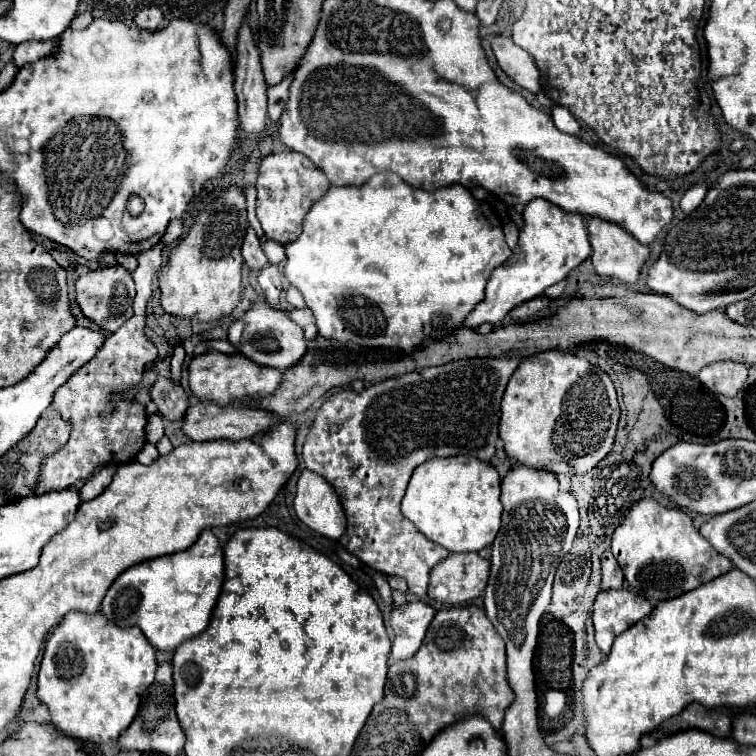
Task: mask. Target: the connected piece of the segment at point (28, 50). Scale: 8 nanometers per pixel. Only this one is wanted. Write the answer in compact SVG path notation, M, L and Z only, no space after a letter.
M59 36L51 38L51 40L45 40L45 42L37 42L37 40L31 40L31 42L23 42L15 48L15 64L21 68L29 62L37 62L41 58L47 58L47 56L55 56L59 48Z

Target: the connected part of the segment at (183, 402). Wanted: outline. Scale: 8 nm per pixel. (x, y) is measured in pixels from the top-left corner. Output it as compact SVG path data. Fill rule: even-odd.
M159 376L151 386L151 400L157 404L157 410L167 420L181 420L189 408L189 396L183 392L179 382Z

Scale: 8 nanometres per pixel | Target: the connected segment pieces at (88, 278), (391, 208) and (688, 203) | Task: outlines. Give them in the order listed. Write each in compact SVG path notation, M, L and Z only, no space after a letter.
M119 264L111 268L99 268L97 272L89 272L77 278L75 282L75 300L81 308L81 314L103 328L107 334L117 332L131 316L133 316L133 298L135 298L135 284L131 274L121 268Z
M393 172L375 174L363 186L345 186L345 188L331 186L327 190L327 194L319 202L315 202L315 206L311 206L307 218L303 220L303 232L297 238L297 242L287 244L285 250L287 250L285 276L303 294L305 306L313 312L315 324L317 324L317 330L321 336L337 340L337 342L355 342L363 348L389 348L389 350L403 350L403 352L413 352L417 346L423 344L425 338L443 338L443 336L451 334L449 328L461 328L465 324L465 318L469 316L469 312L483 300L489 274L511 256L511 250L503 236L501 220L487 202L475 200L471 196L471 192L459 184L445 186L445 188L439 188L433 192L419 190L419 188L413 188L411 184L403 182Z
M703 182L691 186L681 198L681 210L685 214L689 214L691 210L695 210L695 206L699 206L699 202L705 198L705 194L707 194L707 186Z

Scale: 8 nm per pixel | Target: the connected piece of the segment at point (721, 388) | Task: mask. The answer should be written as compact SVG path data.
M715 362L699 372L703 388L727 398L733 398L743 388L747 377L748 367L735 362Z

